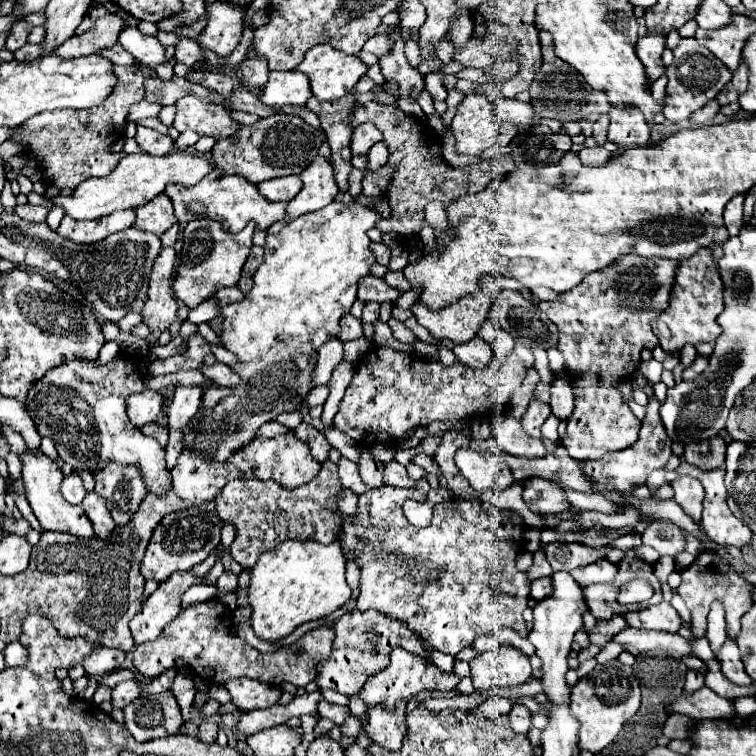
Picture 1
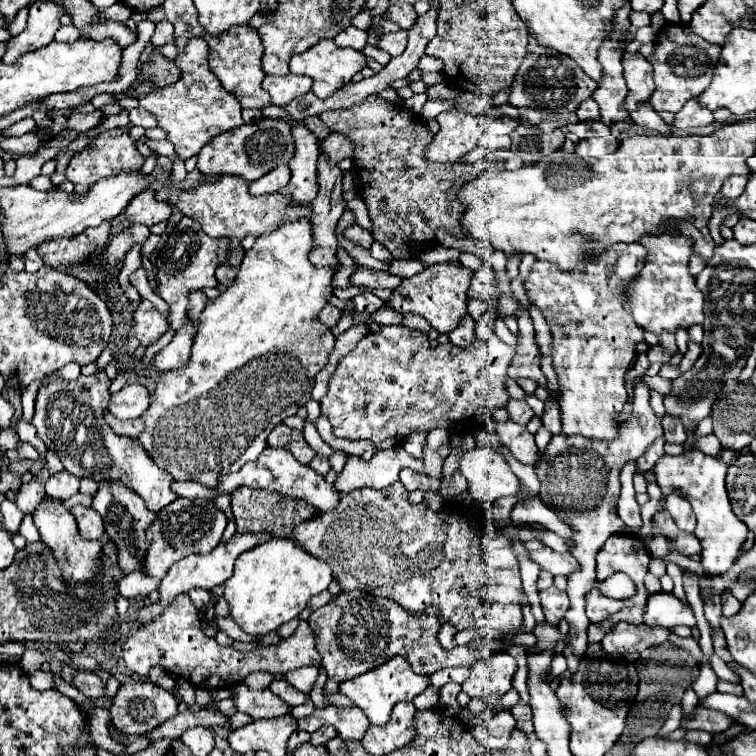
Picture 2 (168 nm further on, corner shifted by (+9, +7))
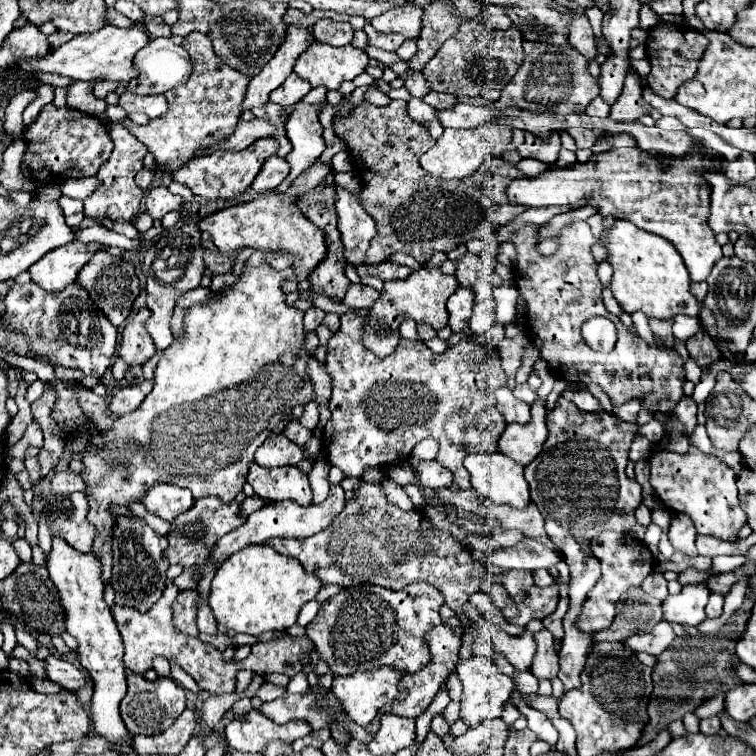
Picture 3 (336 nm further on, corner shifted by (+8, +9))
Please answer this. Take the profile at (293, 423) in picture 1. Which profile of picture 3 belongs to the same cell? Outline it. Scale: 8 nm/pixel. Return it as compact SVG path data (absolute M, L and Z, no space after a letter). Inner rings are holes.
M311 401L305 406L304 413L299 419L299 422L304 427L313 430L317 426L319 418L320 412L318 406L314 401Z

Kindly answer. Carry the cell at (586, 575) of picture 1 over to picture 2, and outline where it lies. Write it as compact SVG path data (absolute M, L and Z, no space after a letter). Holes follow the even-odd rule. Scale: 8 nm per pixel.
M543 548L543 550L537 550L537 552L531 552L529 556L533 562L537 562L541 566L541 570L547 570L551 572L553 576L567 576L569 572L577 570L577 560L571 556L571 554L559 554L551 548Z

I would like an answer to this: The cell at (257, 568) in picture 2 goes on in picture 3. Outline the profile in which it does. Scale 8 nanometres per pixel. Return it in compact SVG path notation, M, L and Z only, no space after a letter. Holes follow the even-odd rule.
M250 544L234 552L218 568L212 580L208 606L222 626L234 632L260 636L268 630L288 630L296 622L300 608L318 594L320 586L322 582L318 576L306 572L298 560L266 544Z

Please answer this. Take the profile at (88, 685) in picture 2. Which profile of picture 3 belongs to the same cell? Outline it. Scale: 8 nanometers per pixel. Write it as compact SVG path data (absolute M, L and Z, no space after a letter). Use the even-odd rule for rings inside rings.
M58 656L46 658L46 672L48 672L48 680L68 690L78 690L88 684L88 676L82 668L76 668L68 660L60 660Z

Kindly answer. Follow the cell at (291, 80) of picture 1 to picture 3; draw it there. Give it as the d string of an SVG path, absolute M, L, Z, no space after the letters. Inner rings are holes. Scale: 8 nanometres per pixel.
M290 74L282 86L278 86L274 92L270 92L270 100L280 106L290 106L290 104L300 102L310 90L312 90L312 86L306 80L302 80L296 74Z

